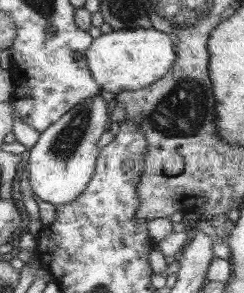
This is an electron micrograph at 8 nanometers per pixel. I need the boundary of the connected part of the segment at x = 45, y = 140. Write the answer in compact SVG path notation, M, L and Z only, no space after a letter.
M101 92L91 99L77 104L70 112L66 112L58 122L51 124L41 132L38 142L28 152L28 176L34 195L44 202L68 204L76 200L90 183L96 168L101 149L97 145L101 134L105 131L107 103Z

